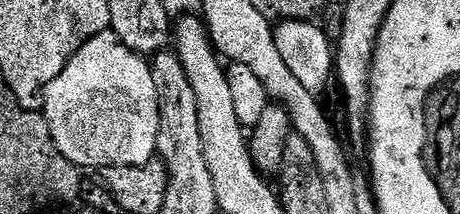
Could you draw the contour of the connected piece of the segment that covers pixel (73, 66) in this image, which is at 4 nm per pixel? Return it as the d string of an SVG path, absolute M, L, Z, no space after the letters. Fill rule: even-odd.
M112 29L93 36L72 56L69 64L65 64L61 76L57 76L57 80L53 80L53 84L49 84L43 94L41 113L47 117L49 132L53 132L53 140L57 144L57 148L61 148L64 156L80 168L86 168L86 166L99 166L98 168L109 166L143 166L156 157L155 145L157 144L157 132L159 131L159 97L157 96L157 88L153 84L153 72L151 71L148 59L144 55L137 54L134 50L129 49Z

